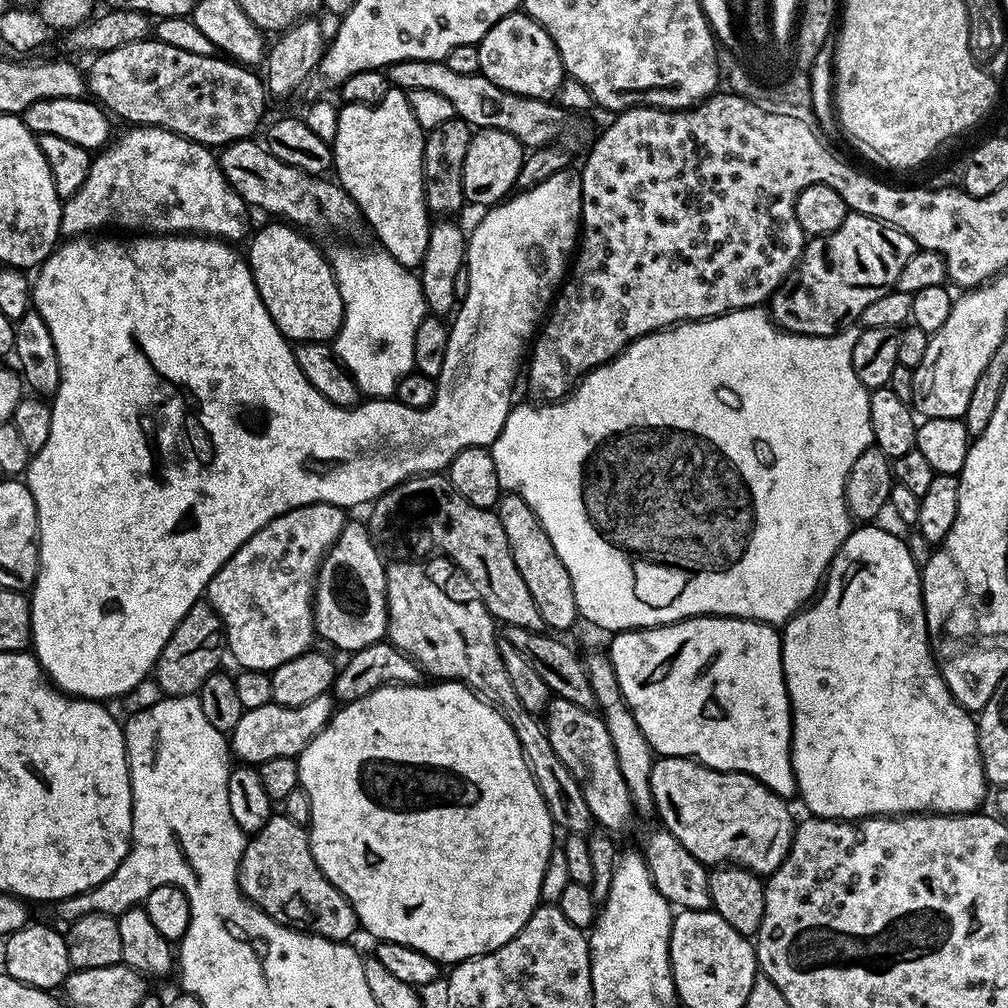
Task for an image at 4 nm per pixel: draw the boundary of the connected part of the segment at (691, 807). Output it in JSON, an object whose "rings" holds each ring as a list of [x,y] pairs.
{"rings":[[[660,756],[653,759],[650,770],[650,790],[652,791],[652,808],[660,815],[663,827],[698,862],[706,866],[728,865],[746,868],[761,878],[767,878],[782,866],[786,854],[792,845],[796,833],[797,821],[792,820],[788,809],[789,801],[774,794],[761,780],[745,772],[723,772],[708,768],[691,756]]]}

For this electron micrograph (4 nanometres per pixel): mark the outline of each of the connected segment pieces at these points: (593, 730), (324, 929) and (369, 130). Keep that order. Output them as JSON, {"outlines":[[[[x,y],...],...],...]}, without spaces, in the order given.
{"outlines":[[[[557,696],[549,699],[542,723],[548,729],[554,754],[558,754],[562,766],[574,774],[574,782],[578,782],[586,798],[593,821],[601,829],[619,834],[631,822],[634,809],[626,778],[622,778],[622,770],[618,770],[618,754],[614,754],[614,742],[610,742],[610,730],[606,730],[603,715],[591,708],[574,706],[574,702],[566,702],[566,698]]],[[[273,814],[262,830],[251,833],[240,855],[236,877],[244,897],[274,918],[274,922],[337,942],[351,941],[351,936],[358,932],[352,903],[328,881],[322,870],[318,870],[318,862],[314,862],[307,827],[290,822],[288,816]]],[[[389,87],[386,98],[382,98],[382,102],[377,104],[344,104],[339,109],[340,117],[338,118],[338,134],[332,141],[332,163],[334,165],[334,176],[341,188],[348,191],[348,197],[358,206],[363,223],[372,227],[374,235],[380,239],[379,247],[390,254],[390,258],[394,258],[394,262],[398,262],[402,266],[413,270],[419,269],[422,258],[426,258],[426,242],[430,238],[430,213],[428,211],[428,203],[424,197],[424,137],[425,129],[418,126],[418,118],[414,118],[414,114],[410,110],[410,102],[408,101],[408,93],[395,87]]]]}

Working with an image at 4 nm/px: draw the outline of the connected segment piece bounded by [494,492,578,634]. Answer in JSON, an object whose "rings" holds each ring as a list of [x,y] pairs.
{"rings":[[[504,492],[494,511],[502,522],[502,530],[506,530],[506,542],[510,542],[514,566],[518,566],[518,574],[522,574],[526,587],[538,605],[538,614],[542,614],[545,629],[556,634],[564,634],[560,632],[566,631],[575,620],[578,620],[574,582],[570,582],[570,570],[566,570],[562,558],[558,558],[554,550],[554,542],[550,542],[550,534],[546,534],[534,510],[516,492]]]}

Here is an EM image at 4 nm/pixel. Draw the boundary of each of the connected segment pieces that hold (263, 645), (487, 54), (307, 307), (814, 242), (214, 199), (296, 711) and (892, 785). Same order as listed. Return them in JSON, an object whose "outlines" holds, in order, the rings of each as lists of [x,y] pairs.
{"outlines":[[[[307,504],[306,506],[298,506],[278,518],[274,518],[266,526],[262,526],[262,530],[255,532],[253,536],[212,575],[212,580],[208,583],[206,589],[206,600],[207,603],[211,604],[214,611],[216,611],[224,627],[227,655],[229,657],[233,656],[233,658],[240,663],[239,667],[241,669],[262,670],[270,674],[275,668],[282,666],[282,662],[290,662],[290,658],[298,658],[313,647],[312,640],[314,641],[314,637],[316,636],[316,614],[314,611],[316,575],[320,573],[320,563],[324,560],[324,555],[336,545],[336,540],[342,534],[346,523],[346,517],[344,516],[346,516],[345,509],[339,508],[336,504]]],[[[523,10],[514,11],[506,18],[502,18],[480,39],[476,49],[480,63],[479,75],[490,78],[490,82],[494,82],[494,86],[502,86],[502,90],[510,90],[514,94],[522,94],[539,100],[548,100],[559,93],[560,86],[566,79],[562,58],[550,38],[550,34],[546,34],[546,30],[539,22],[530,18]]],[[[287,222],[268,223],[272,224],[258,229],[256,237],[254,232],[246,259],[270,318],[289,342],[331,341],[344,320],[344,303],[327,255],[319,252],[307,240],[309,237],[293,225]]],[[[849,211],[848,217],[828,236],[814,236],[805,243],[792,275],[776,289],[770,301],[770,315],[773,324],[786,332],[799,336],[833,336],[841,332],[853,322],[859,321],[862,310],[870,306],[870,302],[878,302],[882,294],[893,291],[898,274],[902,274],[902,266],[918,249],[902,230],[891,224],[881,224],[873,216],[861,212]]],[[[145,124],[128,126],[125,129],[117,140],[115,137],[93,155],[86,182],[82,182],[82,186],[69,200],[61,203],[61,237],[87,236],[112,228],[133,228],[133,233],[157,236],[195,234],[225,242],[237,242],[236,240],[242,239],[244,235],[249,235],[249,209],[244,199],[232,189],[230,182],[224,177],[217,153],[209,145],[187,140],[165,128]]],[[[325,694],[297,708],[281,704],[258,706],[258,710],[246,710],[238,718],[238,726],[230,733],[230,752],[237,761],[248,766],[265,764],[270,758],[299,757],[309,742],[327,726],[334,711],[334,700]]],[[[872,522],[863,526],[853,527],[849,532],[846,542],[838,550],[833,558],[832,565],[828,567],[827,573],[822,581],[822,587],[818,595],[807,606],[800,609],[787,624],[782,628],[782,662],[784,663],[784,681],[788,691],[788,704],[792,708],[792,769],[796,775],[796,791],[799,799],[804,799],[804,804],[809,808],[813,817],[822,820],[867,820],[870,816],[902,816],[905,814],[972,814],[984,800],[984,763],[980,757],[980,747],[976,737],[976,720],[973,713],[967,712],[954,697],[946,686],[946,682],[940,673],[940,667],[936,664],[936,658],[932,655],[932,646],[928,642],[928,627],[926,626],[926,610],[924,609],[924,586],[922,583],[922,568],[914,564],[911,558],[911,547],[904,545],[892,532],[884,528],[875,528],[877,525]]]]}

